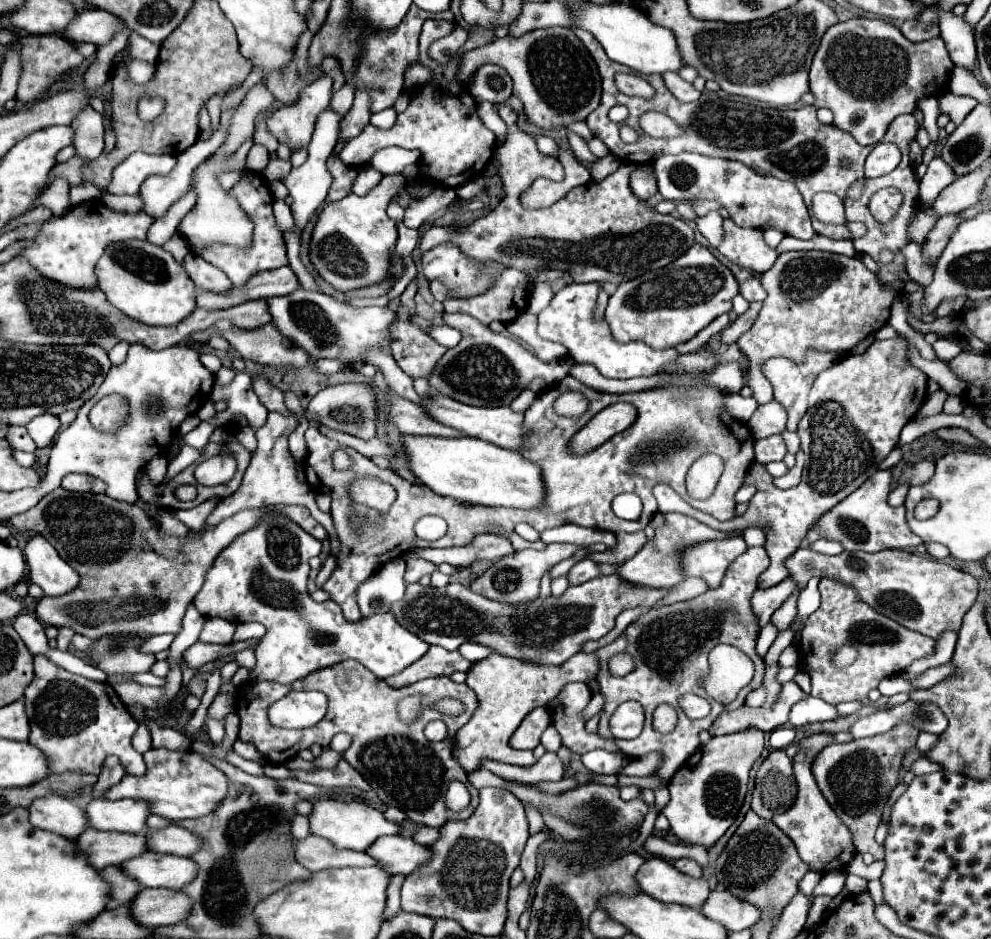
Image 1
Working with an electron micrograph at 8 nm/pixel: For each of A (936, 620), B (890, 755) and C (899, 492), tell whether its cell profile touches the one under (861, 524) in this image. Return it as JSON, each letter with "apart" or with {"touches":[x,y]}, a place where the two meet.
{"A":{"touches":[878,551]},"B":"apart","C":{"touches":[891,505]}}

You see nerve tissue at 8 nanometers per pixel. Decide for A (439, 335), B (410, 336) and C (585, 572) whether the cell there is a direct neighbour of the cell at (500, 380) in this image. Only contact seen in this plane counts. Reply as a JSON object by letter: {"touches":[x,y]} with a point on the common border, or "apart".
{"A":{"touches":[455,329]},"B":{"touches":[436,363]},"C":"apart"}

